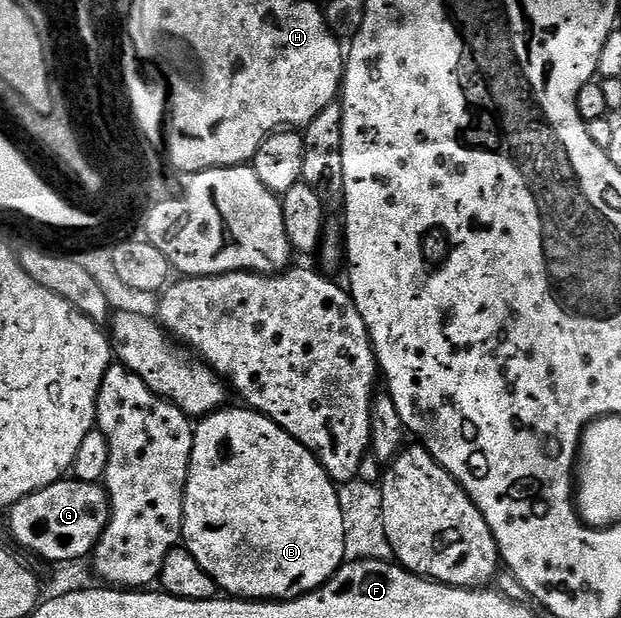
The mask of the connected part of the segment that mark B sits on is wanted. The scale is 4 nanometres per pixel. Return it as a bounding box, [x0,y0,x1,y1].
[182,406,345,601]

